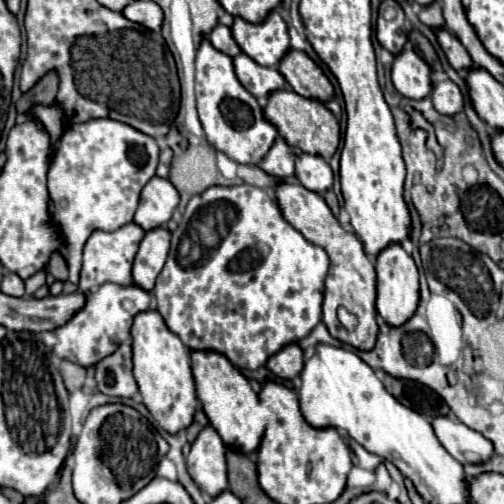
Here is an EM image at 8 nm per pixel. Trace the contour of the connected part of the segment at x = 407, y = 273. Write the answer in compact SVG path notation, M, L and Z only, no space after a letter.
M390 245L378 255L376 273L378 273L378 301L376 301L378 313L388 325L400 327L416 313L420 301L418 269L414 265L414 259L400 245Z

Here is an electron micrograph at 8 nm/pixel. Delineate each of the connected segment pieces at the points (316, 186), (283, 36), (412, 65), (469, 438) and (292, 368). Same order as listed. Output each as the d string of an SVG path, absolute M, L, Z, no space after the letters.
M300 153L296 157L296 179L314 193L324 193L334 183L334 173L330 165L320 155Z
M272 11L262 23L254 25L242 17L236 17L232 35L248 57L266 67L276 67L280 59L290 51L288 25L278 11Z
M406 47L394 59L392 83L404 97L424 99L432 93L432 71L412 47Z
M438 417L432 419L432 427L444 449L460 463L484 463L492 459L494 445L490 439L480 435L478 431L466 427L458 419Z
M290 343L286 345L282 351L278 351L276 355L272 355L266 363L266 367L280 379L294 379L296 375L300 375L302 367L304 367L304 357L302 357L302 349L298 347L298 343Z

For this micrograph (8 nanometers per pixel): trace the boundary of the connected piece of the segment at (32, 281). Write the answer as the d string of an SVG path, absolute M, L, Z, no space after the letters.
M38 271L36 275L32 275L32 277L26 281L26 295L32 297L34 291L36 291L38 287L42 287L44 283L46 283L46 273L44 273L44 271Z

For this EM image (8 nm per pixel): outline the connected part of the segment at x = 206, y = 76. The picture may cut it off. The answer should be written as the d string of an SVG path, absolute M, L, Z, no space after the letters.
M202 37L196 51L196 101L198 117L204 125L208 143L226 153L232 161L244 165L258 165L278 137L276 127L264 117L256 97L238 81L232 57L218 51L208 37Z

